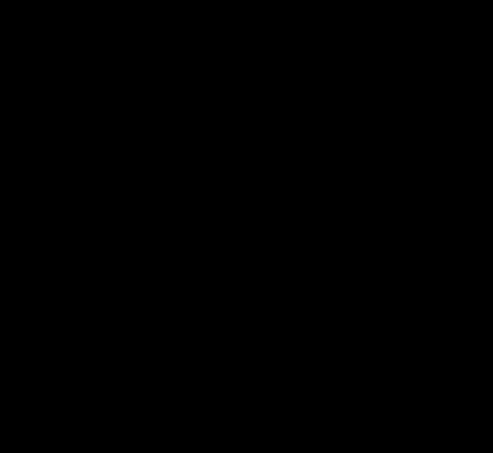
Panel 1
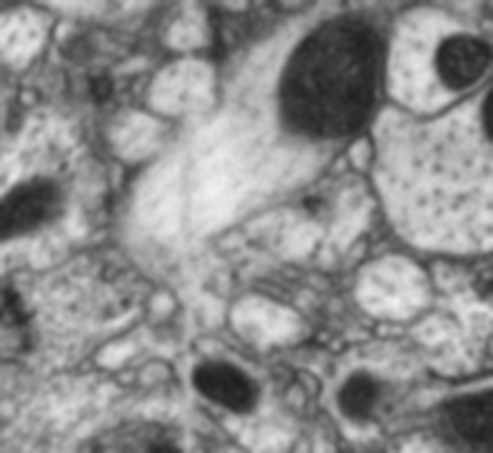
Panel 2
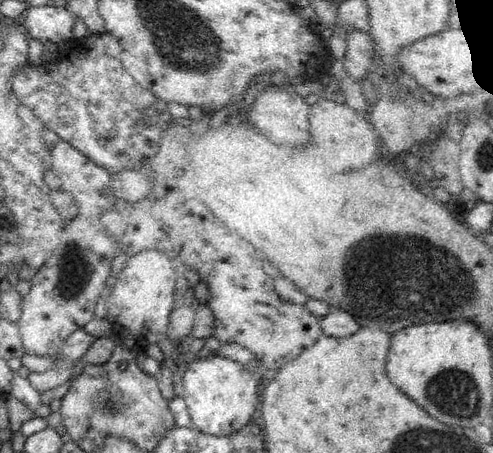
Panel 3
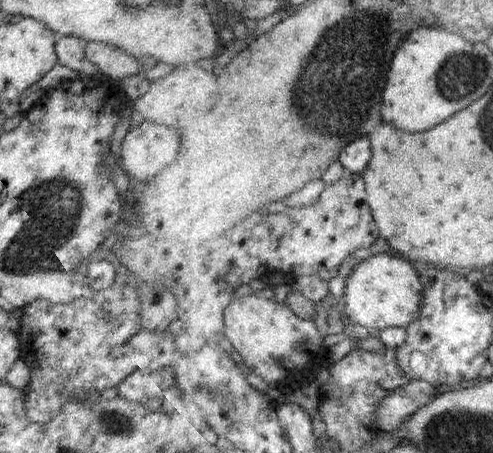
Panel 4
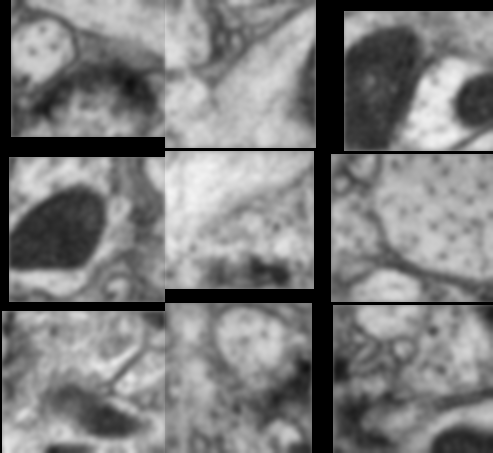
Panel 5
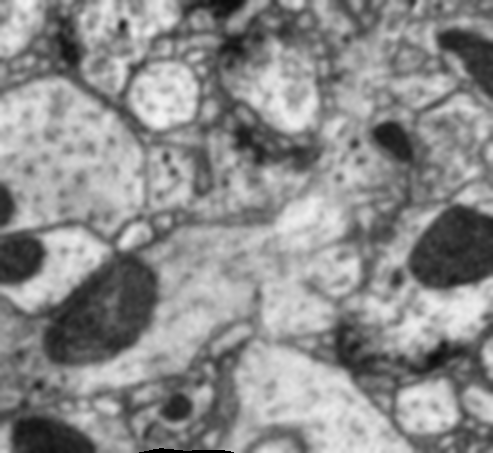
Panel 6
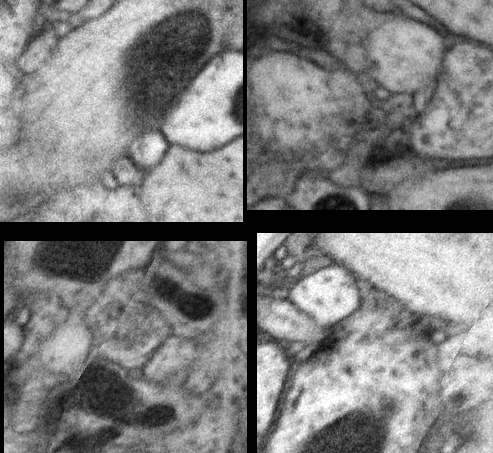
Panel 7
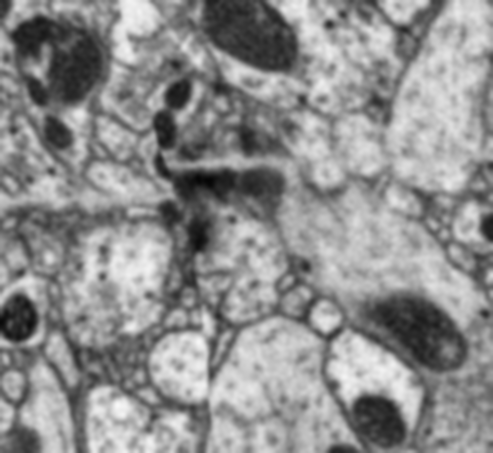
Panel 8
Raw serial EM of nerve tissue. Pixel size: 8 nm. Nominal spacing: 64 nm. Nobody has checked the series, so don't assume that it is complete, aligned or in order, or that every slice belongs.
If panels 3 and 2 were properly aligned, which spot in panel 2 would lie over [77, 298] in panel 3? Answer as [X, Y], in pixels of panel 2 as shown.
[249, 390]

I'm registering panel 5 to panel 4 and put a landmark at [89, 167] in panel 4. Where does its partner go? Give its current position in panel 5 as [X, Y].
[106, 183]

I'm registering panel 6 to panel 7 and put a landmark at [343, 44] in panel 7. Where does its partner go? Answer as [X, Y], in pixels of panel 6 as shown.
[225, 127]

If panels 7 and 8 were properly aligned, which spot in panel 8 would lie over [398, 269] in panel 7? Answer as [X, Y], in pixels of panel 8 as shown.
[436, 62]

